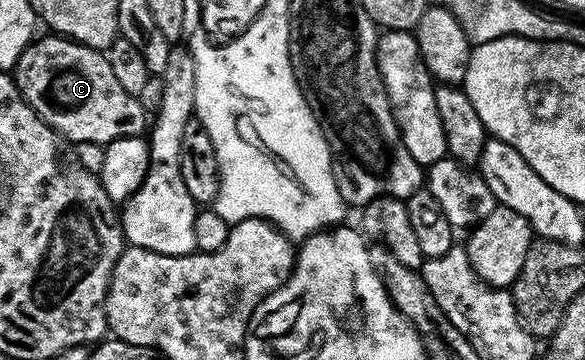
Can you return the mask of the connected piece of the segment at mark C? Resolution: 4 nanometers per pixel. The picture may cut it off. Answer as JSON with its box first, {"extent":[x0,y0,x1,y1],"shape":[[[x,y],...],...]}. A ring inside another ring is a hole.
{"extent":[17,36,149,144],"shape":[[[62,36],[47,37],[51,38],[36,37],[17,63],[17,85],[47,125],[72,144],[138,138],[148,129],[149,111],[136,95],[121,88],[104,51]]]}

